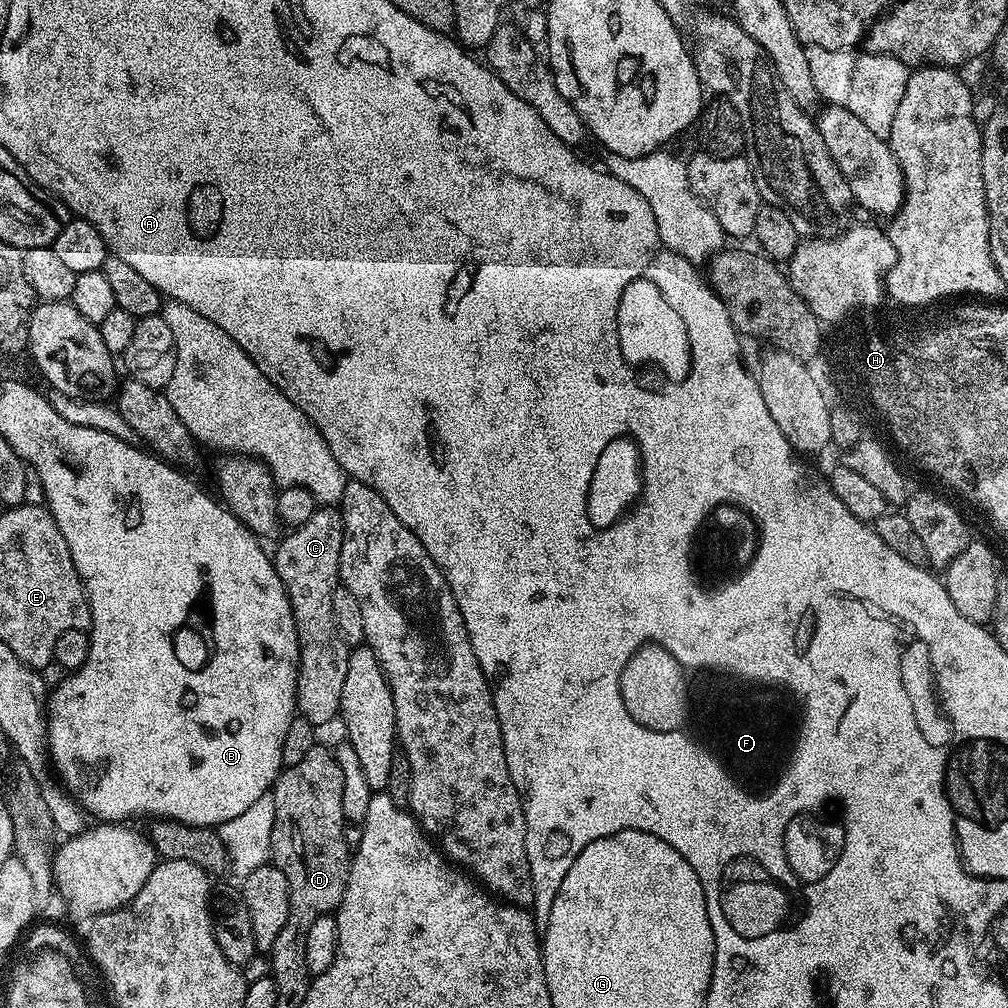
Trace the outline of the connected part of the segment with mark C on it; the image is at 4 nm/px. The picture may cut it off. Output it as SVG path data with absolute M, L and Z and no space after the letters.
M320 506L302 526L291 529L284 541L275 545L276 552L272 556L272 565L276 567L278 578L282 578L282 586L290 598L290 606L294 614L294 622L298 630L300 643L300 673L296 687L296 707L303 719L309 720L313 726L328 724L340 716L342 702L342 686L346 683L346 662L350 645L338 634L338 626L334 622L334 590L340 579L340 555L344 541L344 513L336 506Z

